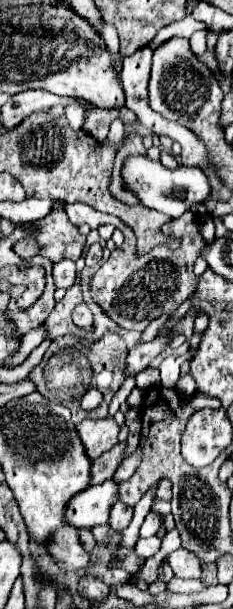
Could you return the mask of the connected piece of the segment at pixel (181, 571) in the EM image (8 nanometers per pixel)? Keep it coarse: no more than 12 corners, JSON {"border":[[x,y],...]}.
{"border":[[182,547],[168,555],[174,577],[198,579],[200,561]]}

